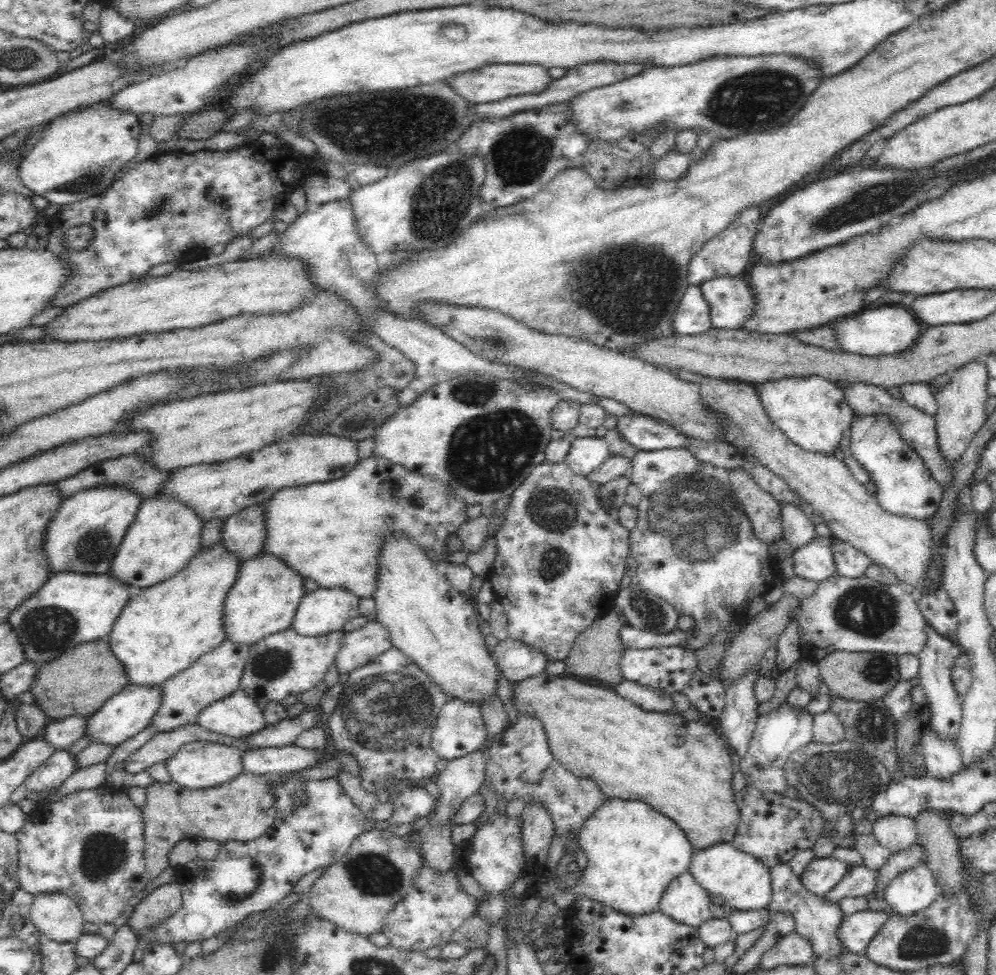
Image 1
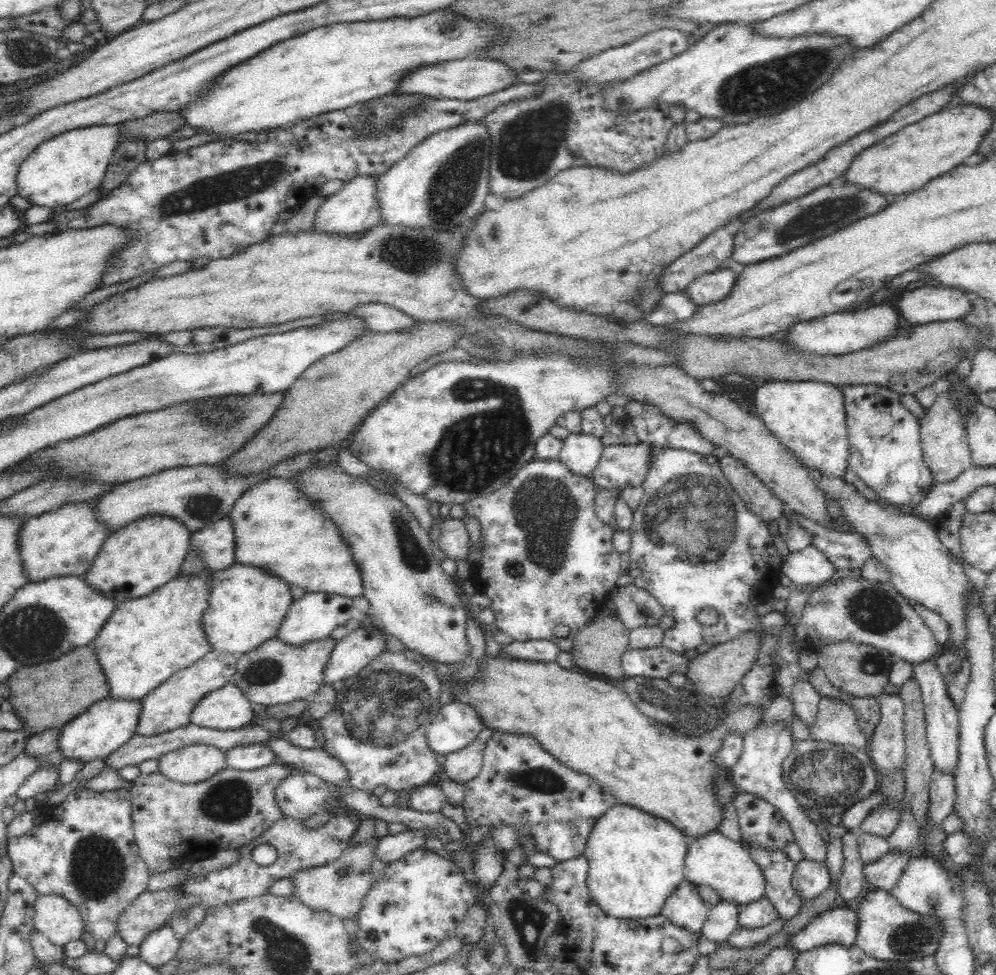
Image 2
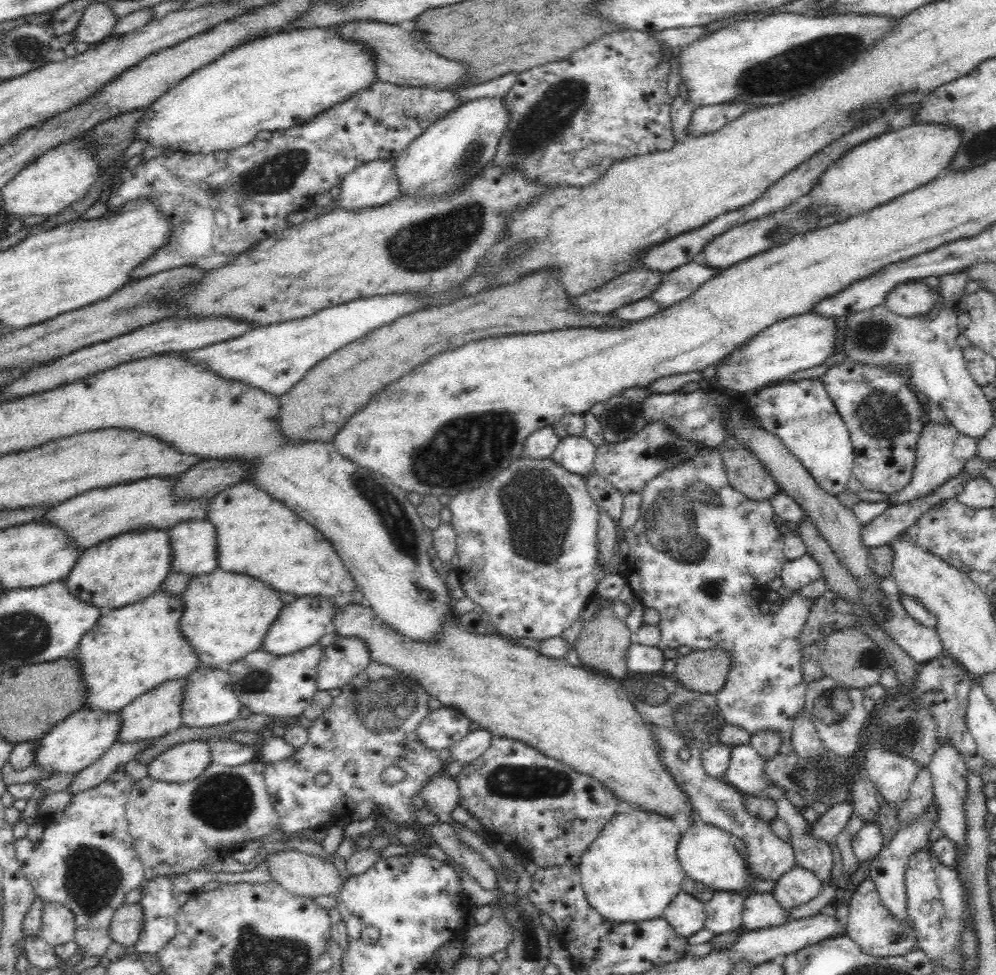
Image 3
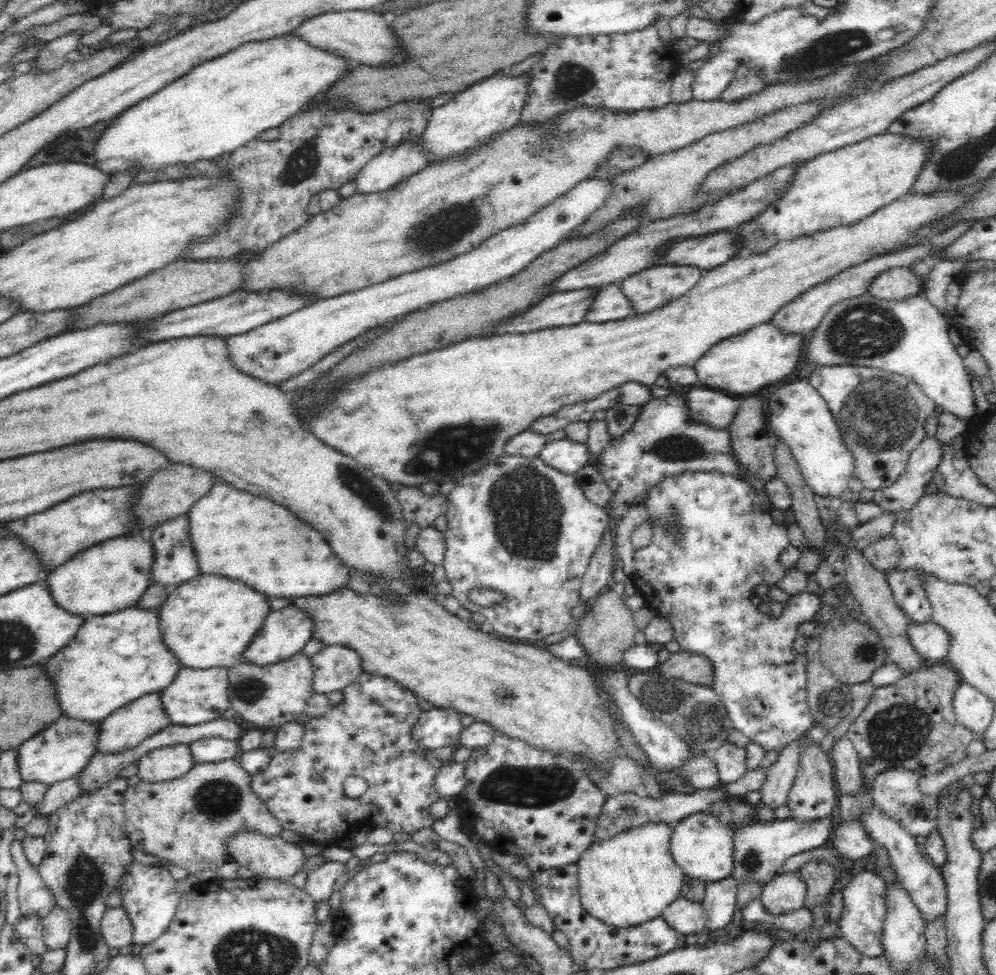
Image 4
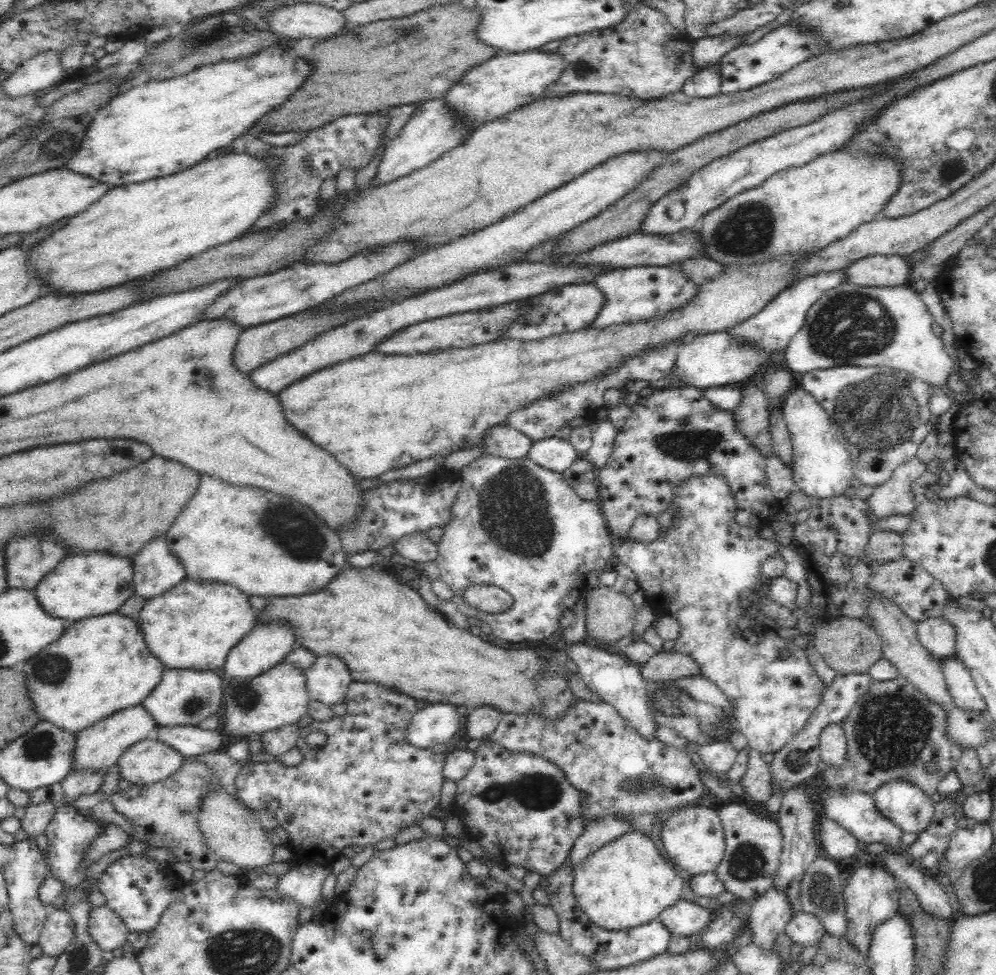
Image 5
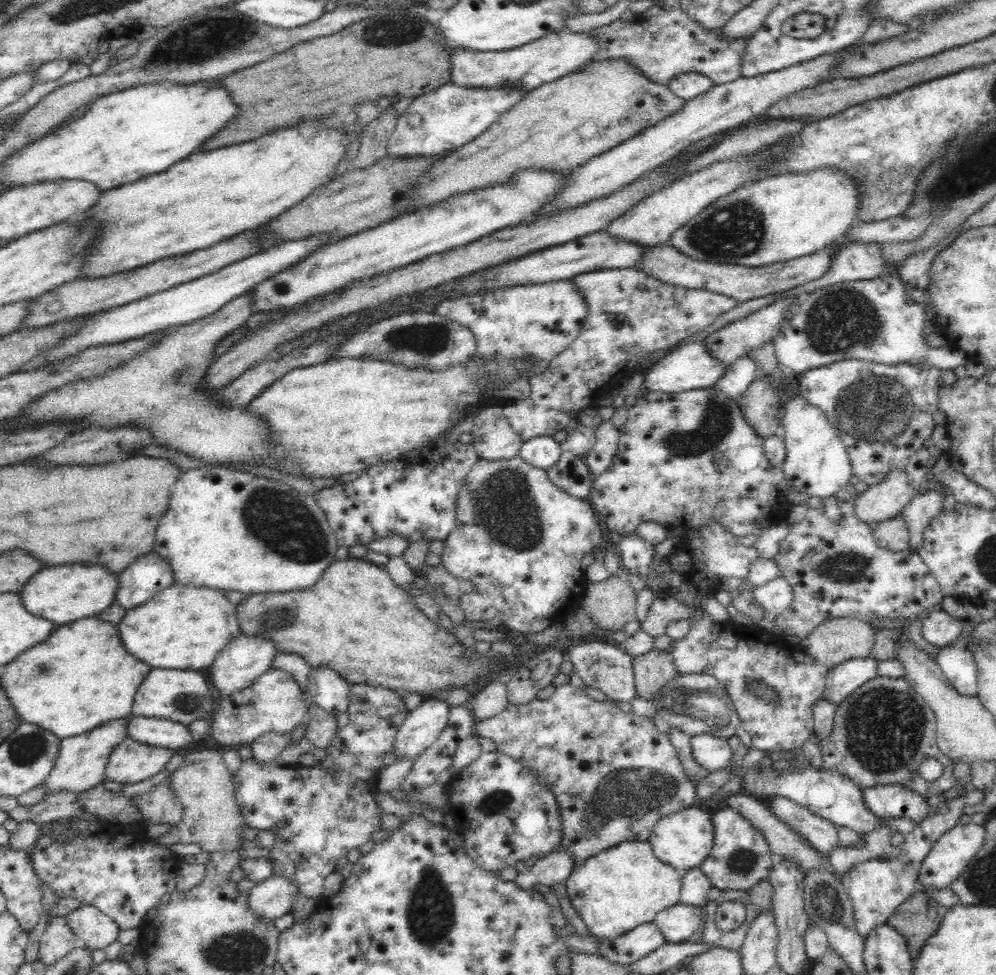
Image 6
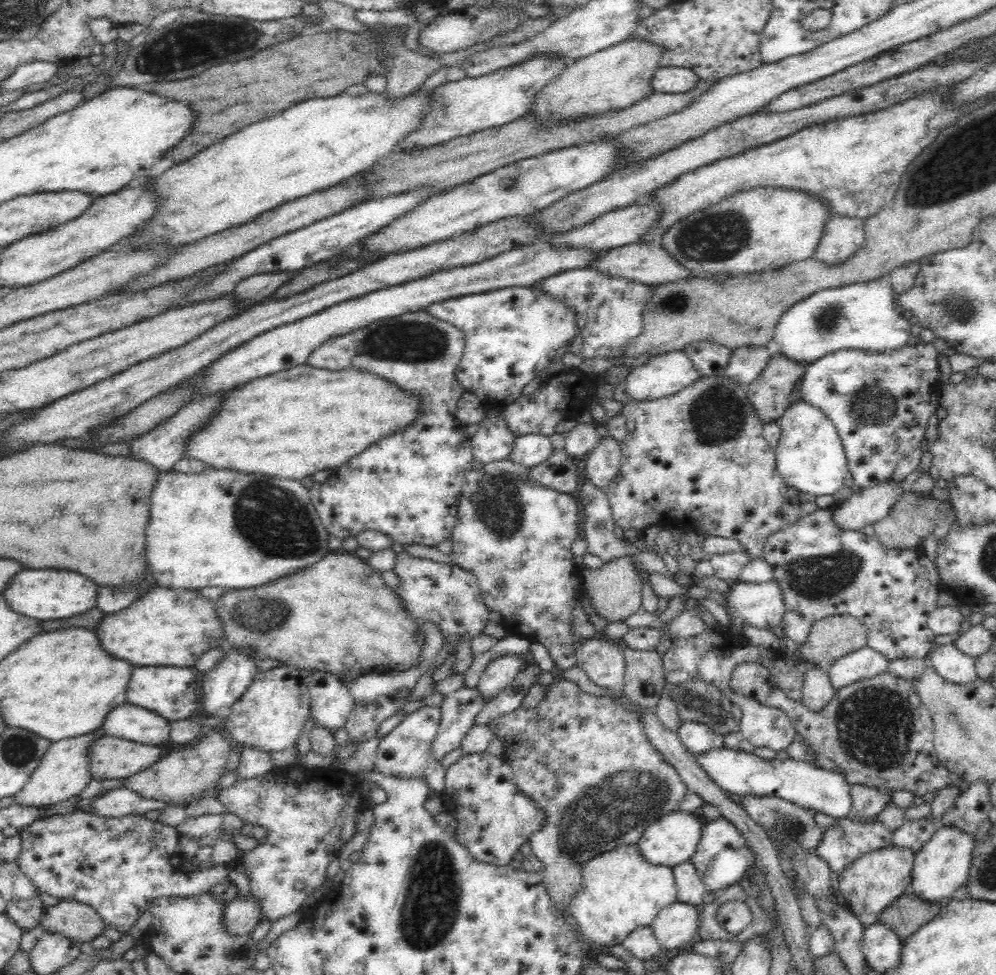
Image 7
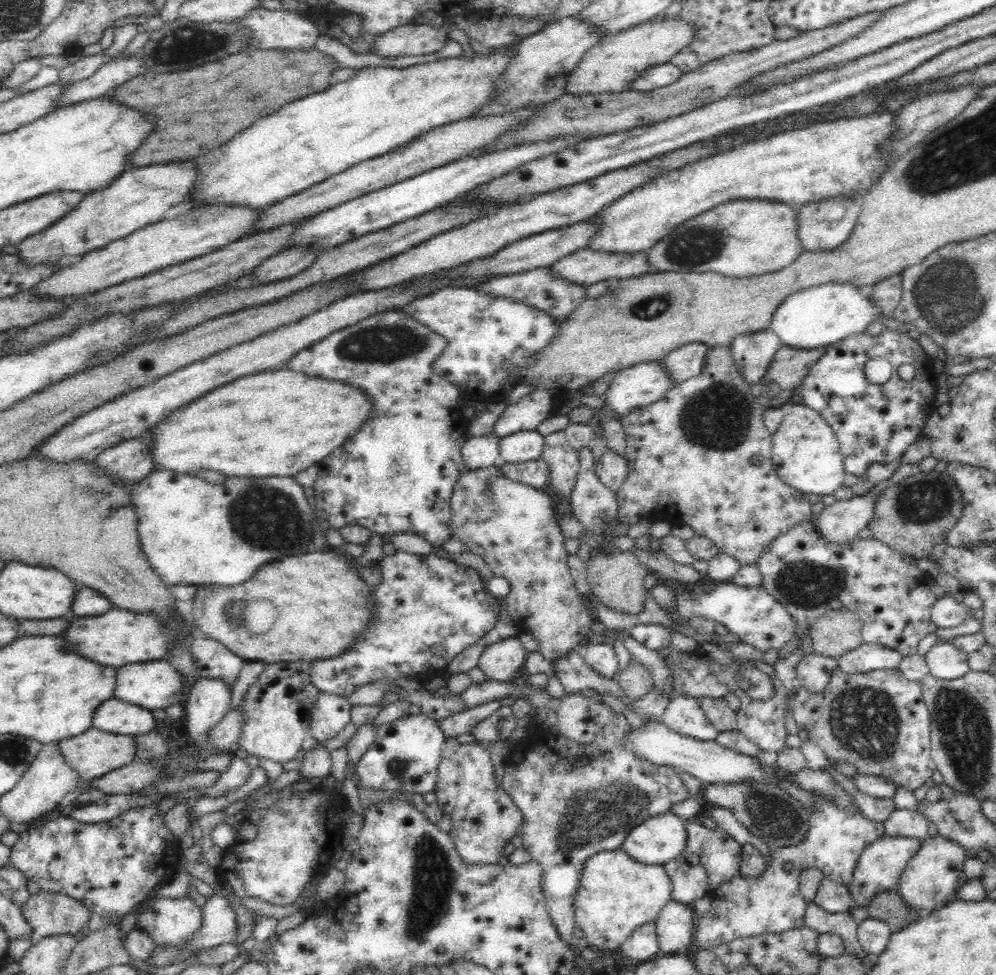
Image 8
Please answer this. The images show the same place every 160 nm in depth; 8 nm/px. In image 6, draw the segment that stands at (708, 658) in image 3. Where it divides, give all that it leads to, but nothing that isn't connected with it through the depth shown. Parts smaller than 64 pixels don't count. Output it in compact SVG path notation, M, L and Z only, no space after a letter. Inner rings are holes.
M656 649L634 656L632 668L636 695L646 701L652 701L652 696L677 675L672 655L667 651Z

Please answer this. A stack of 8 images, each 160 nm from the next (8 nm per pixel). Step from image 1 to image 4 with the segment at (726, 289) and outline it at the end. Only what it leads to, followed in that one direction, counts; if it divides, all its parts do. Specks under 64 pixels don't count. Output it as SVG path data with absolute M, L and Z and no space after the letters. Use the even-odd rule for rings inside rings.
M663 265L644 268L636 274L630 274L627 278L624 278L619 284L621 292L629 300L628 303L632 305L633 314L642 314L655 308L660 308L666 303L680 298L687 294L698 284L703 270L698 267L692 266L676 266L676 265Z

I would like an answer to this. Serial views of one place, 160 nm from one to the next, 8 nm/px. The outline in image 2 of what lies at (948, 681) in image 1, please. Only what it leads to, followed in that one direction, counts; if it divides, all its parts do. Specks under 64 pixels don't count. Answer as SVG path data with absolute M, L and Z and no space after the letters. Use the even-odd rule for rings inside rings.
M934 657L927 658L924 662L913 667L913 675L919 681L922 691L922 701L924 701L924 713L926 718L927 744L930 757L933 763L934 772L950 774L955 778L956 768L958 768L959 757L959 712L948 697L946 685L942 675L938 673L934 665Z

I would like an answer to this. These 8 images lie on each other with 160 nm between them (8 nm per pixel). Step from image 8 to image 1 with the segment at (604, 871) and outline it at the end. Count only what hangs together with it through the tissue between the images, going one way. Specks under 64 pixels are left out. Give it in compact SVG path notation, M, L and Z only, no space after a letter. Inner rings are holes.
M607 798L583 827L578 844L587 856L587 864L576 885L553 898L562 911L570 907L576 896L583 896L621 913L654 912L668 885L690 866L694 849L687 835L674 820L644 801Z

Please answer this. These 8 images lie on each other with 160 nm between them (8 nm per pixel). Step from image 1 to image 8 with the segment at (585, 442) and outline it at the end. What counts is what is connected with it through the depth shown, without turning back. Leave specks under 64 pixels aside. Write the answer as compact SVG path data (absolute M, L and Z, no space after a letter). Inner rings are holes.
M523 430L498 438L499 461L526 462L538 459L544 448L544 437L538 431Z

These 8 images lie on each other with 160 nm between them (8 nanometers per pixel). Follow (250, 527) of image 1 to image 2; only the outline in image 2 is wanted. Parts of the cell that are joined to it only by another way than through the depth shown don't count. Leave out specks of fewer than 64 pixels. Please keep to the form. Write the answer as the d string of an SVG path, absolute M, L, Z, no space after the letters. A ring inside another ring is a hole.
M228 516L190 532L190 551L198 551L204 568L224 570L234 564L234 529Z

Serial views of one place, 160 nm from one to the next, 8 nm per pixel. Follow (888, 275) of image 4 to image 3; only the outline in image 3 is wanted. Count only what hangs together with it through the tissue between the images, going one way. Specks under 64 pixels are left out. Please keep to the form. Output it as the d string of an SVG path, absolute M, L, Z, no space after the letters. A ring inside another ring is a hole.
M909 281L892 288L883 304L900 316L916 316L926 314L940 302L943 303L943 297L932 288L922 282Z

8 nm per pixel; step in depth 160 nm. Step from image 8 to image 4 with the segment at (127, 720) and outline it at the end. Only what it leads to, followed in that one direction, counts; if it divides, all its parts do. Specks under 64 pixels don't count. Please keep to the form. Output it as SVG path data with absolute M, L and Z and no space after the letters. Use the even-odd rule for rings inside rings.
M220 737L200 738L189 745L195 763L221 762L227 759L237 759L238 742Z

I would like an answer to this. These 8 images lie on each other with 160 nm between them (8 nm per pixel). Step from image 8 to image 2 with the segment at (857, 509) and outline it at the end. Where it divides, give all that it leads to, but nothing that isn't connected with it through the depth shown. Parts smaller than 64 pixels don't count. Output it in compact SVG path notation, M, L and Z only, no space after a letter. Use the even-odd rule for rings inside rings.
M940 391L934 404L927 408L924 417L919 420L920 440L924 463L932 473L932 483L954 480L964 469L973 466L971 450L964 429L964 419L958 407L950 401L946 393Z

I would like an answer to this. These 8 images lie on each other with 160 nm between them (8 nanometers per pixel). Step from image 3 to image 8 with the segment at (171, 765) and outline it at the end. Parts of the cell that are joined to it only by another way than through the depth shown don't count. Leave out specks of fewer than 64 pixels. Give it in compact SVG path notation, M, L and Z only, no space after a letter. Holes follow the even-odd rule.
M94 727L88 728L88 731L82 732L79 736L59 741L56 744L68 766L84 781L92 781L116 768L127 766L133 762L134 753L137 752L136 744L129 735L111 734Z

